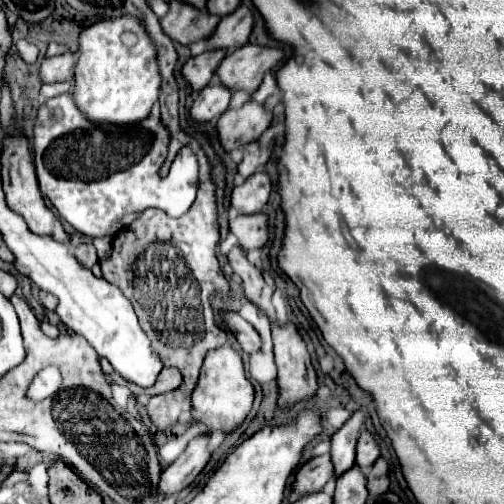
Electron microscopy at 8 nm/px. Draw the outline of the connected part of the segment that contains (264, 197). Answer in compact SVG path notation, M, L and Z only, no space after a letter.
M257 172L245 180L245 184L235 186L231 194L231 206L239 208L241 214L255 214L261 212L263 206L269 202L273 184L267 172Z

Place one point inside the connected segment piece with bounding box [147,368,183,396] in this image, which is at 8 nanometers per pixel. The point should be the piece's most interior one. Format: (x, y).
(170, 378)

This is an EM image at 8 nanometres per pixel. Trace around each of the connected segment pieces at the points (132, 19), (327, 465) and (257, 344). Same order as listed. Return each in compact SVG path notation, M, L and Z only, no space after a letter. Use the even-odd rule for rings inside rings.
M137 16L107 18L81 32L73 98L85 116L95 122L139 122L149 116L153 104L159 100L159 92L161 74L157 50Z
M329 454L315 456L297 470L295 482L293 482L293 492L295 492L295 496L313 494L313 492L323 490L323 486L331 480L335 480L335 474L333 474L333 462L331 462Z
M233 312L223 314L223 318L227 322L227 328L235 334L235 338L241 344L245 354L255 354L261 350L261 336L247 320L243 320L239 314L233 314Z

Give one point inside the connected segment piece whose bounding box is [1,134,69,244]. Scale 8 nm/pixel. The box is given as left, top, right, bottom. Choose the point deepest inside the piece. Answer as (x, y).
(20, 185)

